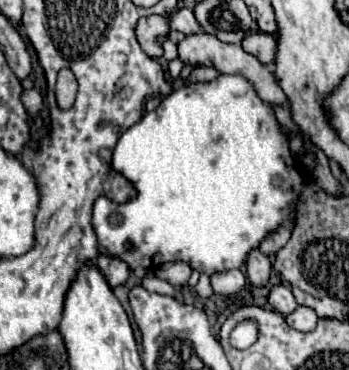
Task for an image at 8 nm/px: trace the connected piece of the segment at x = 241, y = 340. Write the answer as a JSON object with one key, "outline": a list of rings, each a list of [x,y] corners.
{"outline":[[[244,320],[240,322],[234,332],[232,332],[232,342],[236,342],[236,346],[252,346],[256,342],[258,336],[258,326],[254,320]]]}

